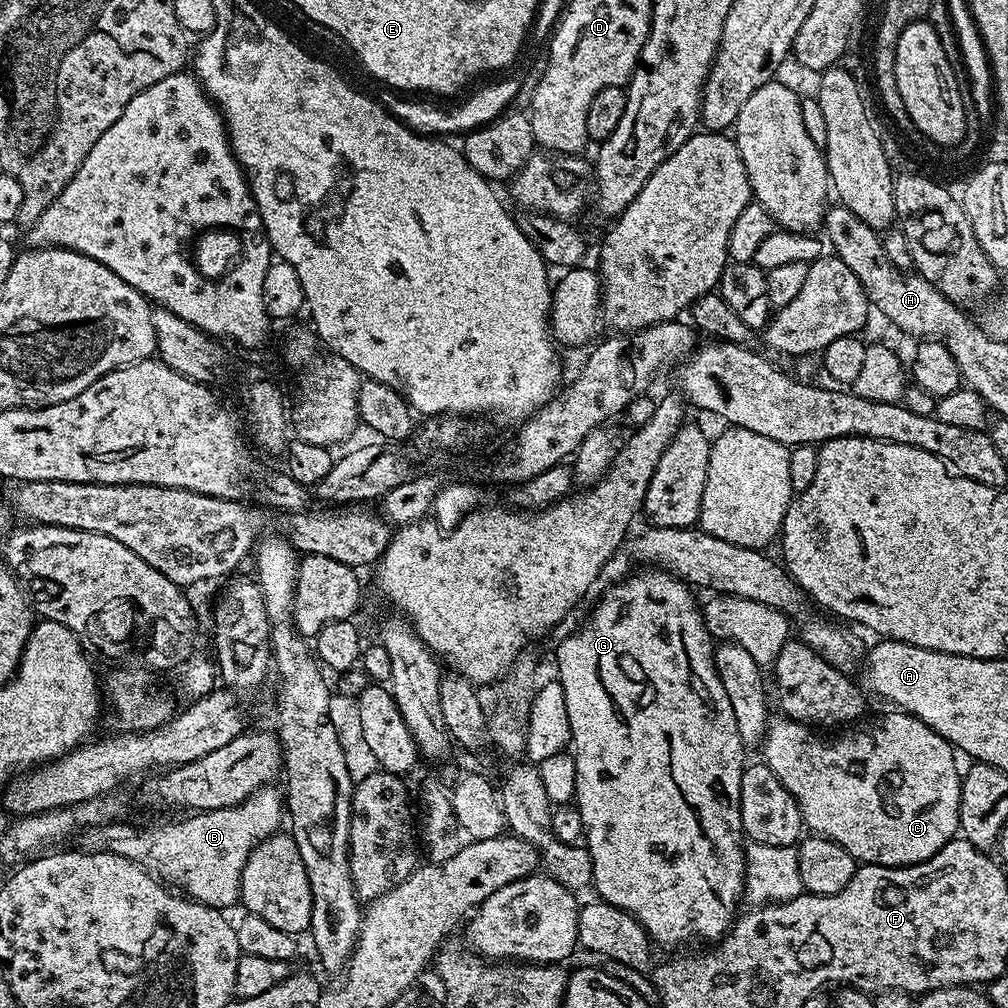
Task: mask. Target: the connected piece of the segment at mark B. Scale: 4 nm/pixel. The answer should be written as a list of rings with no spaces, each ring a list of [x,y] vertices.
[[[272,786],[259,788],[250,798],[235,804],[233,808],[197,811],[185,815],[188,817],[177,824],[162,824],[149,832],[121,822],[81,828],[78,848],[81,852],[113,852],[122,858],[130,858],[161,881],[185,888],[188,891],[185,893],[197,904],[228,910],[232,903],[235,905],[239,901],[242,870],[252,851],[267,836],[275,836],[281,831],[280,819],[285,819],[286,804],[281,793],[279,796],[274,789]]]

